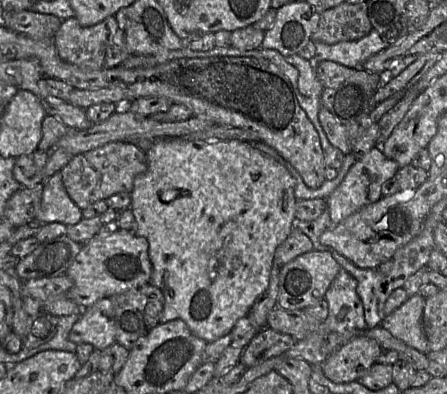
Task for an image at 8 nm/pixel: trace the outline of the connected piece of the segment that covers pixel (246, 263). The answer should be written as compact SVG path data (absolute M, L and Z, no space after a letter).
M167 137L157 139L146 150L145 154L148 167L144 173L139 174L134 179L134 186L130 193L130 209L137 222L135 234L146 238L149 243L149 258L152 263L152 275L149 283L157 286L165 297L161 323L173 319L182 319L199 338L208 343L215 341L230 333L236 321L249 313L255 300L268 288L276 249L288 238L294 228L296 219L296 197L294 195L296 181L278 161L245 141L204 141L189 140L182 137Z

